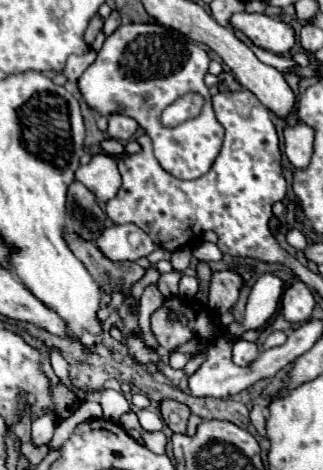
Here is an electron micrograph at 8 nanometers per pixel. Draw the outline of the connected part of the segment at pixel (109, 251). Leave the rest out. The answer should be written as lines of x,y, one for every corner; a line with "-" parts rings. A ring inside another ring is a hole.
120,224
106,228
96,240
96,246
112,262
138,260
156,250
156,244
150,240
150,236
136,224

